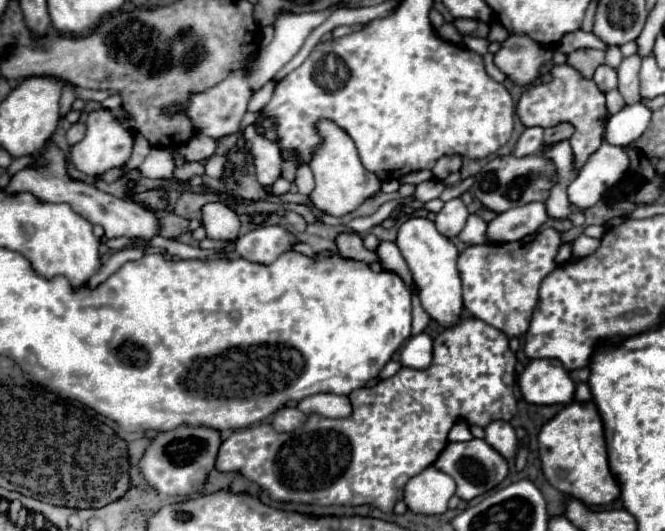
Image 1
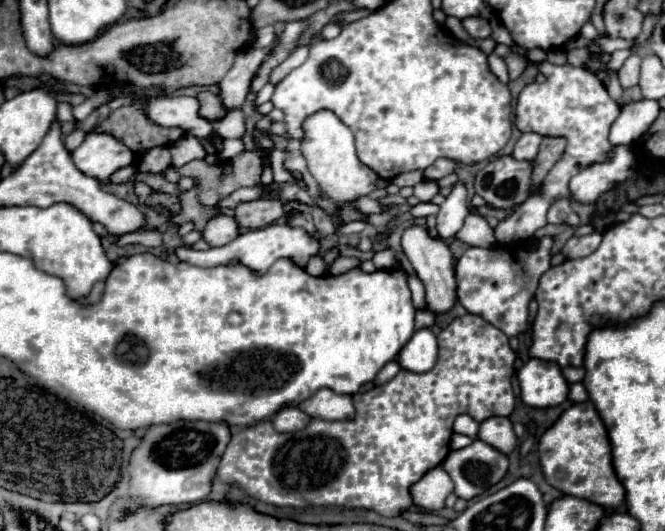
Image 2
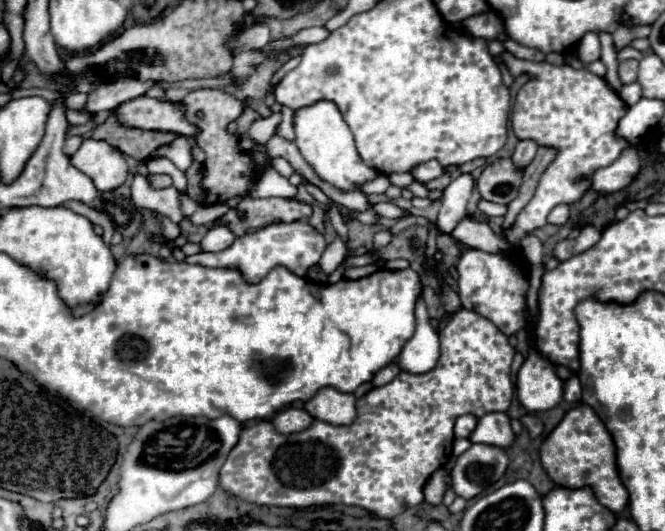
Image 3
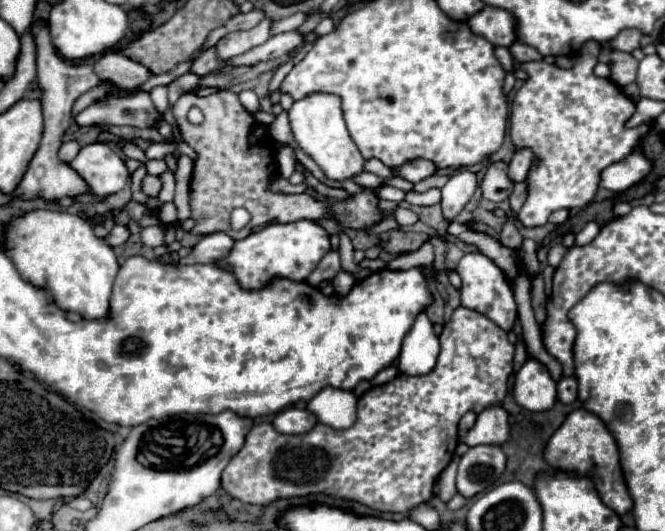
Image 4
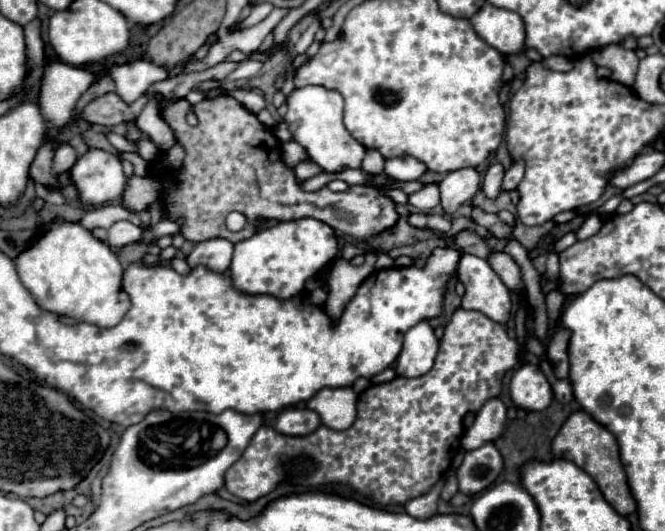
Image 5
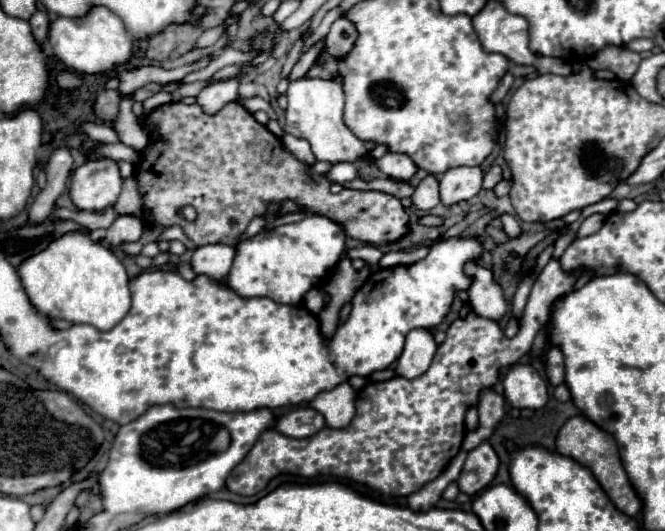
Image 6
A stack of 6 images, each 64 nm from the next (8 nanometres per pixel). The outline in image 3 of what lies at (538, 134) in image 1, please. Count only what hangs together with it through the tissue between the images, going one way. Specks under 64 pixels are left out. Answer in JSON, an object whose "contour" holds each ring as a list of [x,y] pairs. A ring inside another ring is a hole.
{"contour":[[[522,140],[516,144],[516,150],[512,154],[512,162],[516,166],[516,170],[524,170],[532,160],[534,160],[534,154],[536,154],[538,146],[536,142],[532,140]]]}

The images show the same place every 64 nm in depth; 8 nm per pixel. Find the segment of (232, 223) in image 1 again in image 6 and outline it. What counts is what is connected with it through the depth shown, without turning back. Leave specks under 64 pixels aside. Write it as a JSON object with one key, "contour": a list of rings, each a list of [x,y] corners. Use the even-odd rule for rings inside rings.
{"contour":[[[228,244],[200,246],[192,254],[192,268],[196,274],[208,276],[214,282],[224,282],[234,260],[234,248]]]}

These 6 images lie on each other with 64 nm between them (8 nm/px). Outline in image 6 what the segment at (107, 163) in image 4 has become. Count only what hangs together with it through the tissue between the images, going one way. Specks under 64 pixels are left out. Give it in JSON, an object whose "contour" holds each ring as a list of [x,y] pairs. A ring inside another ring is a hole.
{"contour":[[[88,160],[72,172],[70,198],[78,210],[102,212],[116,204],[122,176],[114,160]]]}

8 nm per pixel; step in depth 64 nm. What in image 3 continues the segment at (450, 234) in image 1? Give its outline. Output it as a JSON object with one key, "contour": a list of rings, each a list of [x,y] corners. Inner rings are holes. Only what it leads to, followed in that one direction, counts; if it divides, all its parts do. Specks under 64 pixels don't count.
{"contour":[[[460,174],[454,178],[446,188],[442,196],[442,208],[438,214],[438,228],[444,234],[450,234],[454,226],[466,216],[466,204],[474,190],[474,178],[472,174]]]}

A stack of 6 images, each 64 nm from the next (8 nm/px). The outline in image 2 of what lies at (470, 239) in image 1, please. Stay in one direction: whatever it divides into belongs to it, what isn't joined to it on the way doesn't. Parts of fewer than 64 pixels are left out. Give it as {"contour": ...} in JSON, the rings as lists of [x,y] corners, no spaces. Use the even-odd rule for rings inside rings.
{"contour":[[[468,214],[456,238],[468,246],[478,246],[478,248],[492,248],[496,244],[494,230],[480,214]]]}

